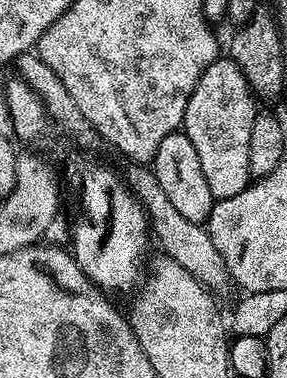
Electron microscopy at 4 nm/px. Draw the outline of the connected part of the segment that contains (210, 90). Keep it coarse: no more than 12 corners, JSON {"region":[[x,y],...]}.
{"region":[[229,57],[201,73],[183,134],[209,193],[253,181],[257,100]]}

